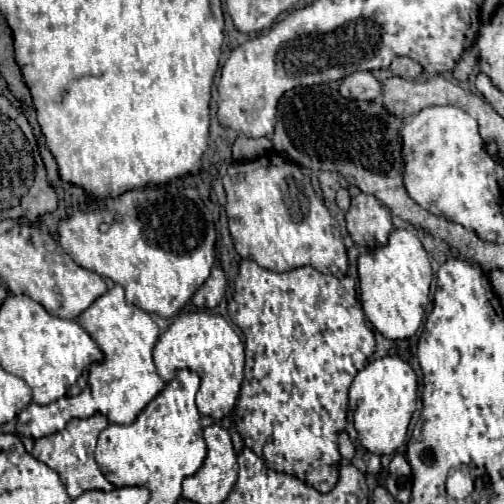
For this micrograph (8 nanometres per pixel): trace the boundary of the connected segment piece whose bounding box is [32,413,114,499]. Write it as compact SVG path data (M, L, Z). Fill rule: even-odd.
M94 415L90 419L84 419L84 421L72 421L70 423L70 431L68 429L62 429L58 433L52 433L48 437L40 437L34 441L34 451L32 455L46 463L48 467L52 467L62 483L68 487L68 495L72 499L76 499L78 495L82 495L84 491L90 491L90 489L100 489L100 491L112 491L114 485L102 475L102 471L98 469L96 461L94 461L94 447L96 447L96 439L98 439L98 433L108 425L108 419L104 415Z

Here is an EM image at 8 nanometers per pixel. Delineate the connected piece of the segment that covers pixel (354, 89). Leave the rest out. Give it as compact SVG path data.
M356 71L340 83L342 97L376 101L382 96L382 83L370 71Z

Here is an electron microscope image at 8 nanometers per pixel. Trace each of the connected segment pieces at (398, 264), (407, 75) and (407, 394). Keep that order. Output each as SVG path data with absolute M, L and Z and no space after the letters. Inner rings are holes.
M394 229L384 247L370 249L358 257L360 301L368 321L388 339L410 339L428 307L432 267L418 237L406 229Z
M398 57L390 65L390 71L392 71L392 75L398 75L402 79L416 79L422 75L422 65L410 57Z
M386 355L382 359L370 361L350 387L350 407L354 409L354 427L358 431L360 443L374 455L390 455L404 441L408 423L416 409L418 399L418 377L414 369L402 361L398 355Z

